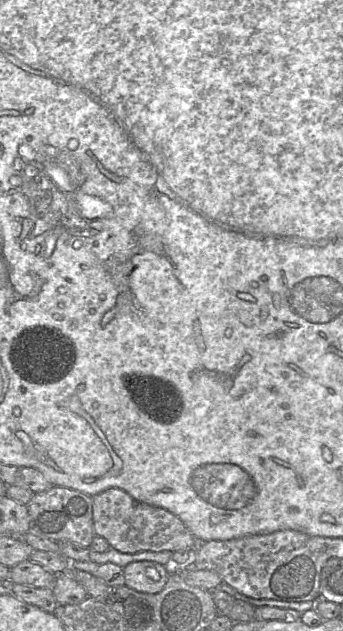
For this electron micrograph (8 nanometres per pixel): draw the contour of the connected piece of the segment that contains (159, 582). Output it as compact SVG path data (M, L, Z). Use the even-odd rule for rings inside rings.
M134 561L123 567L125 585L143 593L159 593L165 587L171 568L154 561Z

